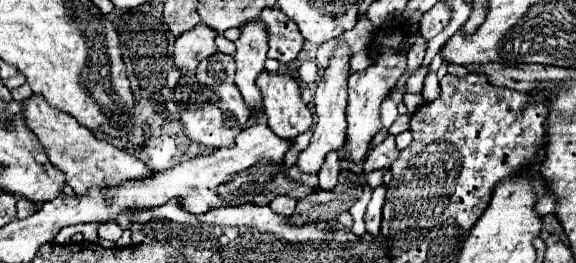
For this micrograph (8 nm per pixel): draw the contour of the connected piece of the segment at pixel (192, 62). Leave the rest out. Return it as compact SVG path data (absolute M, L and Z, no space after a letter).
M203 23L183 33L175 41L175 55L173 55L175 65L181 71L191 71L193 67L197 67L201 59L215 55L217 53L217 45L215 45L217 35L219 35L217 31L213 31L211 27Z

